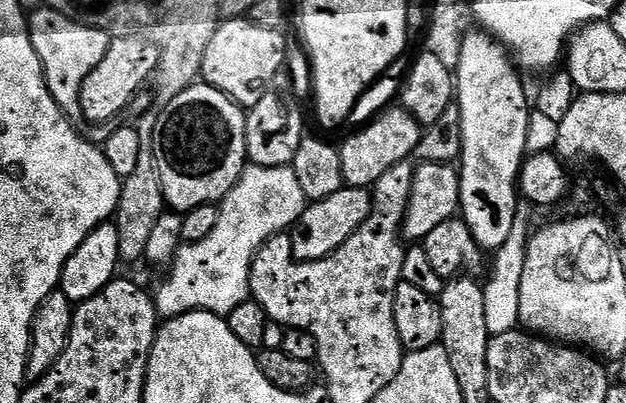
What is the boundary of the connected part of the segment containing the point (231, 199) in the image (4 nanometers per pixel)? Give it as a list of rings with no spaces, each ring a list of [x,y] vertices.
[[[248,164],[240,175],[239,182],[228,191],[219,205],[219,218],[217,227],[213,227],[213,235],[184,244],[169,266],[171,274],[168,275],[167,281],[160,283],[159,290],[154,290],[153,296],[158,316],[170,319],[196,311],[220,315],[231,313],[233,307],[248,300],[251,292],[251,265],[259,254],[260,247],[270,237],[278,237],[284,231],[290,230],[308,204],[307,196],[301,189],[301,182],[297,179],[294,168],[285,165],[261,167]]]

